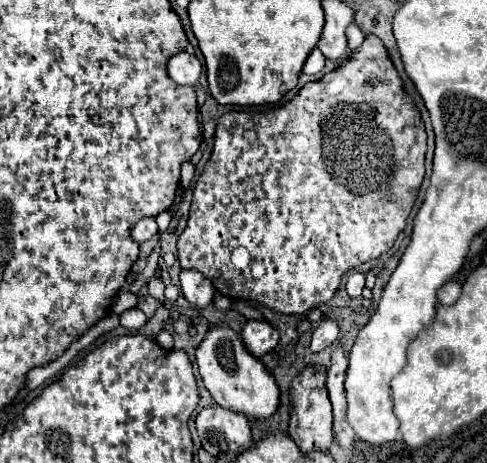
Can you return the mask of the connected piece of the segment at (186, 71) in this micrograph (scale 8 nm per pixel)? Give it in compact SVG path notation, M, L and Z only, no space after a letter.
M185 51L173 55L167 63L169 77L179 85L195 85L201 75L201 63L195 55L189 55Z

